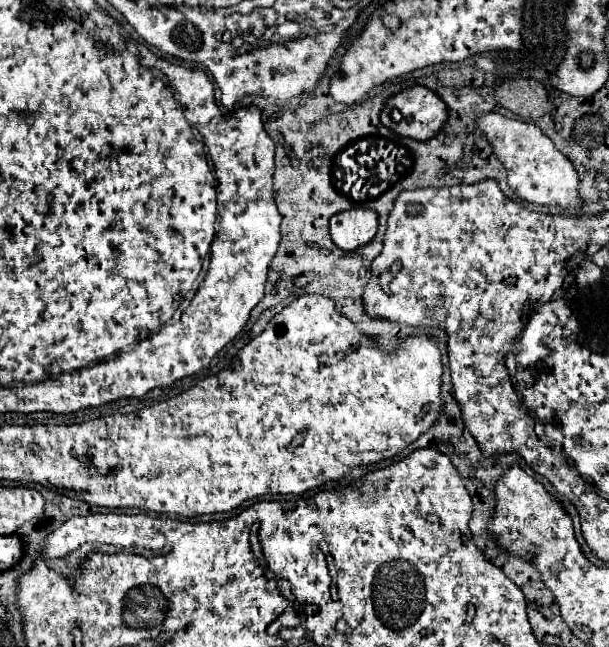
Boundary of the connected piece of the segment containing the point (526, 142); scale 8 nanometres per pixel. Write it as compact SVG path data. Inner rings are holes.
M487 113L477 119L477 127L487 135L493 143L493 153L507 169L507 183L513 191L525 201L541 203L541 205L559 205L559 207L577 207L577 171L571 161L555 149L551 139L541 133L533 123L523 123L515 119L507 119L499 113Z

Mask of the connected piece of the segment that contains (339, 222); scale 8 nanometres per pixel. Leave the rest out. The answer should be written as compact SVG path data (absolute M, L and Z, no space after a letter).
M353 207L331 217L331 239L343 251L355 251L373 241L379 215L367 207Z

